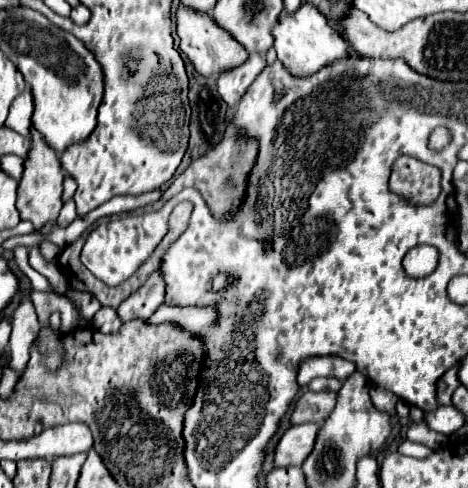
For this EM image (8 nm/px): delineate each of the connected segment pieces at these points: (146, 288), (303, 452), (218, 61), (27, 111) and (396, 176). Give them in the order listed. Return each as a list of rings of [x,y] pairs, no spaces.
[[[158,269],[140,286],[140,290],[130,294],[118,306],[116,312],[122,322],[130,322],[134,318],[148,320],[162,302],[164,302],[164,281],[160,269]]]
[[[300,424],[284,432],[276,446],[274,466],[300,466],[312,454],[320,424]]]
[[[180,4],[176,8],[176,32],[180,36],[182,52],[194,64],[196,72],[202,76],[220,74],[222,70],[240,66],[248,58],[248,52],[244,50],[244,46],[238,44],[238,40],[234,40],[234,36],[230,32],[220,28],[208,12],[196,12],[196,10]]]
[[[26,88],[10,106],[10,112],[8,112],[8,118],[6,118],[6,126],[12,128],[14,132],[22,134],[22,136],[30,136],[30,128],[32,128],[32,122],[30,122],[30,116],[34,112],[34,104],[32,104],[32,94],[30,94],[30,88]]]
[[[400,156],[392,166],[390,188],[418,204],[430,204],[440,194],[440,170],[412,156]]]

